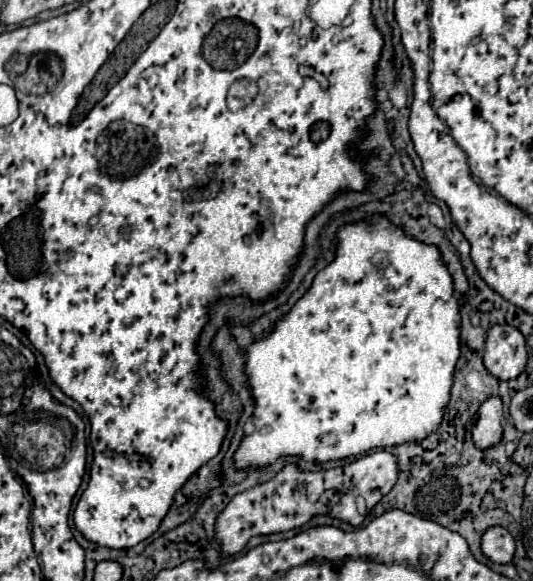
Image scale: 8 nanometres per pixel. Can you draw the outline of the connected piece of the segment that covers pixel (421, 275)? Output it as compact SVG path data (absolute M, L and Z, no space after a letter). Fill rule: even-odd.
M370 215L370 217L368 217L368 219L362 219L362 221L354 221L354 223L346 223L346 225L340 225L340 227L338 227L338 229L336 229L336 237L334 237L334 247L336 247L336 255L334 255L334 261L332 261L332 263L328 263L328 265L326 265L326 267L324 267L324 269L322 269L322 271L320 271L320 273L318 273L318 275L316 275L316 277L314 277L314 281L312 281L312 285L310 285L310 287L308 287L308 291L306 291L306 293L304 293L304 295L302 295L302 297L300 297L300 299L298 299L298 301L296 301L296 303L294 303L294 307L292 307L292 309L290 309L290 311L288 311L288 313L286 313L286 315L282 315L282 317L280 317L280 319L278 319L278 321L276 321L276 323L274 323L274 327L272 327L272 329L270 329L270 331L268 331L268 333L266 333L266 335L264 335L264 337L260 337L260 339L254 339L254 341L252 341L252 343L250 343L250 345L248 345L248 349L246 349L246 363L244 363L244 373L246 373L246 377L248 377L248 387L250 387L250 393L252 393L252 399L254 399L254 415L252 415L252 419L250 419L250 421L252 421L252 425L254 425L254 431L252 431L252 433L246 433L246 435L244 435L244 439L242 439L242 441L240 441L240 447L238 447L238 449L236 449L236 453L234 453L234 457L232 457L232 459L234 459L234 467L236 467L236 469L238 469L238 471L246 471L246 469L266 469L266 467L268 467L268 465L272 465L272 463L274 463L274 461L276 461L276 459L278 459L278 457L284 457L284 455L290 455L290 457L292 457L292 455L298 455L298 457L302 457L302 459L304 459L304 461L316 461L316 463L326 463L326 461L334 461L334 459L346 459L346 457L350 457L350 455L360 455L360 453L366 453L366 451L370 451L370 449L374 449L374 447L392 447L392 445L400 445L400 443L420 443L420 439L426 439L426 437L428 437L428 435L430 435L430 433L432 433L432 431L436 431L436 427L438 427L438 425L440 425L440 419L442 419L442 415L444 415L444 409L446 409L446 405L448 405L448 401L450 401L450 389L452 389L452 383L454 383L454 369L456 369L456 361L458 361L458 357L460 357L460 311L458 311L458 301L456 301L456 297L454 297L454 285L452 285L452 275L450 275L450 273L448 273L448 267L446 267L446 263L444 263L444 261L442 261L442 255L440 255L440 251L438 251L438 247L436 247L436 245L426 245L426 243L422 243L422 241L418 241L418 239L414 239L414 237L410 237L410 235L406 235L406 233L404 233L404 229L402 229L402 227L398 227L398 225L396 225L396 223L392 223L392 221L390 221L390 219L388 219L388 217L384 217L384 215ZM374 255L376 255L376 257L380 257L380 263L388 263L388 265L386 265L386 267L376 267L376 263L374 263L374 261L372 261L372 259L374 259Z

